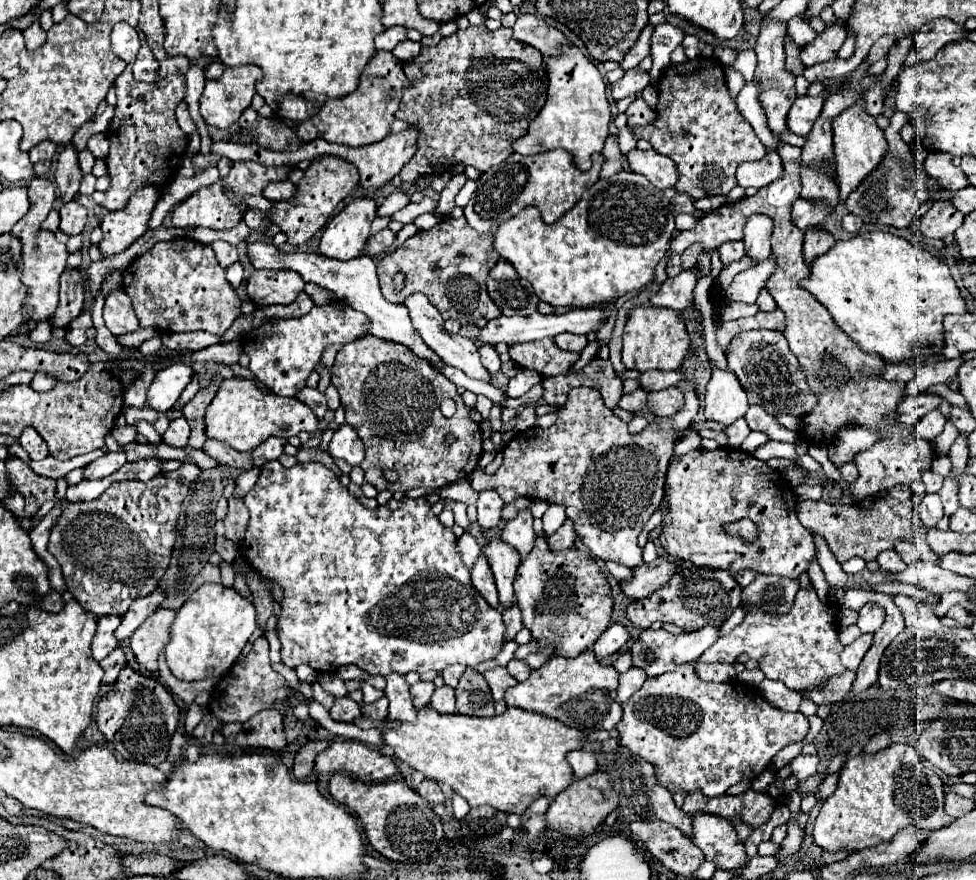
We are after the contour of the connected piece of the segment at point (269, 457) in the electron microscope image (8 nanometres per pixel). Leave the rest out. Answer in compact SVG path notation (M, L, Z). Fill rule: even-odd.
M278 437L266 439L266 443L262 443L258 447L258 451L252 453L254 455L254 467L262 467L264 463L278 459L284 453L284 443L286 441L284 439L278 439Z

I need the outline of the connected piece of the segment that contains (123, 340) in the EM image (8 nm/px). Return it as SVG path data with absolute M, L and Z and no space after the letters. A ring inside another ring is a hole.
M146 327L146 329L136 329L134 333L126 333L126 335L118 337L118 343L120 343L124 349L134 351L134 349L138 349L144 341L152 339L154 335L158 335L158 331L156 331L156 329L152 329L152 327Z

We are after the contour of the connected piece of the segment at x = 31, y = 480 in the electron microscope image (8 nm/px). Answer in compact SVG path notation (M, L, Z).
M16 457L6 461L6 469L10 473L10 481L14 489L20 491L26 499L26 517L34 517L38 507L56 495L56 481L36 475L26 463Z

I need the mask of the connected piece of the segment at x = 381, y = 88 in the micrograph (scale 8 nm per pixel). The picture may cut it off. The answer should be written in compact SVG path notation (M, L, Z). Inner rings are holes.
M378 51L372 57L372 61L366 65L358 89L342 99L328 99L316 117L302 121L298 125L296 135L304 143L316 137L326 139L328 143L338 143L338 145L348 145L348 147L362 147L362 145L378 143L386 135L390 135L390 125L394 121L394 113L398 111L398 103L406 87L410 87L410 81L406 79L402 71L402 63L392 53Z

